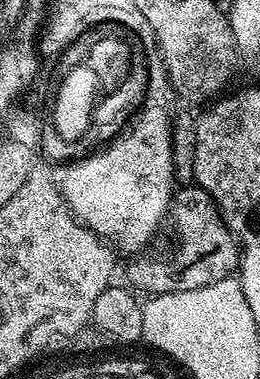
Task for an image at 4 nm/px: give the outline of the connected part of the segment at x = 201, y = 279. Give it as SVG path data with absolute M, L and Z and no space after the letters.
M198 184L184 185L176 189L171 199L169 226L170 222L171 230L175 233L175 247L172 248L171 254L155 254L152 258L135 256L128 261L131 263L127 266L125 282L132 291L143 296L189 292L193 288L205 288L209 284L217 284L217 280L230 278L238 271L240 251L238 243L228 232L226 224L223 223L223 217L219 215L219 207L212 200L208 190L203 190Z

